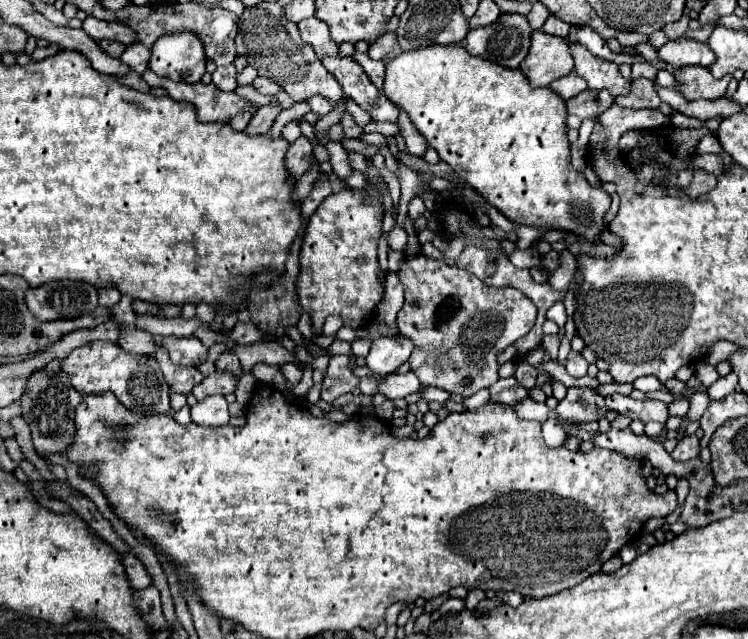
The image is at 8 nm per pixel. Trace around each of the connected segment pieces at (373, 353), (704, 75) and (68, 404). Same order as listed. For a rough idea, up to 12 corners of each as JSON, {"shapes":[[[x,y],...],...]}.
{"shapes":[[[380,336],[366,356],[376,374],[392,374],[412,354],[404,336]],[[704,66],[676,68],[686,100],[718,100],[732,76],[712,78]],[[60,362],[28,380],[20,398],[38,454],[72,444],[84,400]]]}

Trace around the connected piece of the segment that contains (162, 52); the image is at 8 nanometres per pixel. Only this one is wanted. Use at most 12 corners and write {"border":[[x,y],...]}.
{"border":[[192,32],[160,36],[148,68],[176,82],[200,82],[204,48]]}

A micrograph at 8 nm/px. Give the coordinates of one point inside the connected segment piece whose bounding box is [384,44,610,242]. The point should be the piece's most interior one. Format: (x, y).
(508, 141)

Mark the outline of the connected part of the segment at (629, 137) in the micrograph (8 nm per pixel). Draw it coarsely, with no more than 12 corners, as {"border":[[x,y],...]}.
{"border":[[638,132],[620,138],[620,152],[630,152],[638,144]]}

